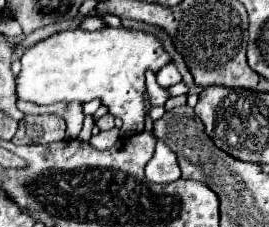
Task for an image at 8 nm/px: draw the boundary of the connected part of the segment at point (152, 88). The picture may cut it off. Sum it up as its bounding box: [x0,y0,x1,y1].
[145,70,170,107]

